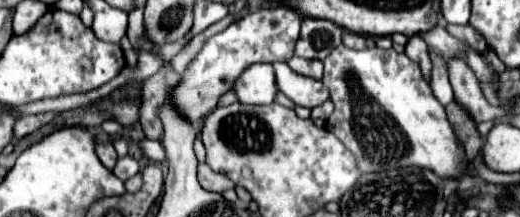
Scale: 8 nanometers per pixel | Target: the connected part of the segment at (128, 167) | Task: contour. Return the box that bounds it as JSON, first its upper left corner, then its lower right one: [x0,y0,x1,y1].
[112,156,140,182]

